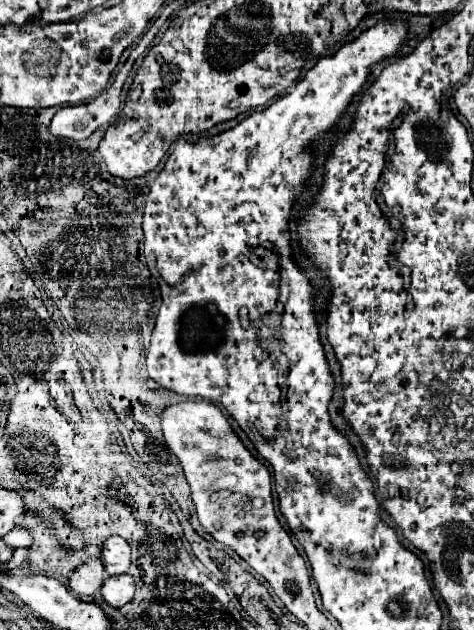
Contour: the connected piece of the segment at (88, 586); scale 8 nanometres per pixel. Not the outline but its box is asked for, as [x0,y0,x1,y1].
[70,559,104,597]

